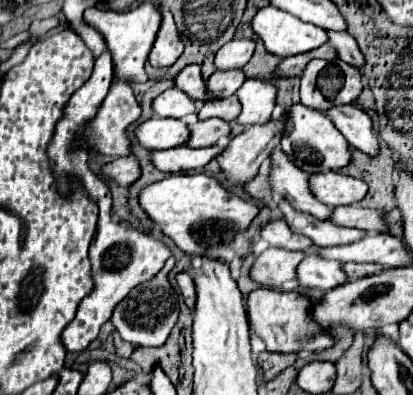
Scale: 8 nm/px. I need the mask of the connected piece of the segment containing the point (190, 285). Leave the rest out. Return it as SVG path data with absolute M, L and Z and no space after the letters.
M179 273L179 275L177 275L177 283L179 283L179 289L181 289L181 293L183 293L185 305L193 311L193 309L195 309L195 301L197 301L197 291L195 291L193 277L191 277L189 273Z

